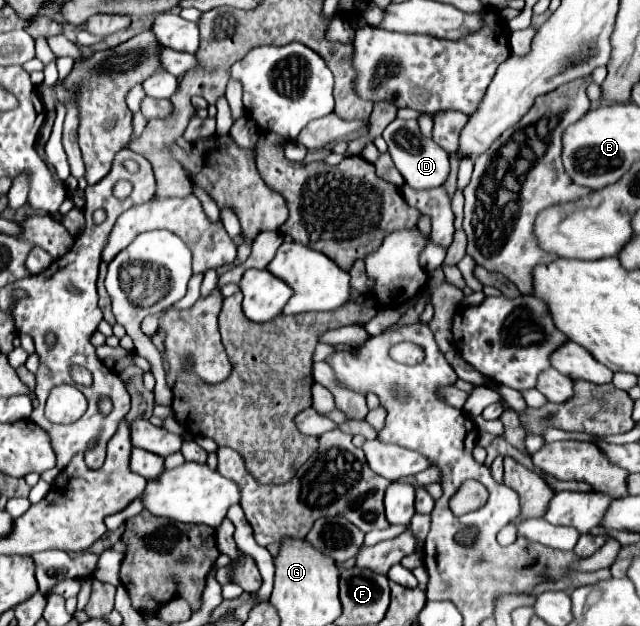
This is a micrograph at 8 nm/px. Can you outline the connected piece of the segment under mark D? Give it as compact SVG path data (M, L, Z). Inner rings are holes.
M395 119L389 123L383 131L383 139L389 145L389 155L393 163L397 165L399 173L403 175L405 183L413 189L431 189L431 187L441 187L443 181L449 175L449 153L445 153L433 139L421 135L419 125L415 119L403 121Z

